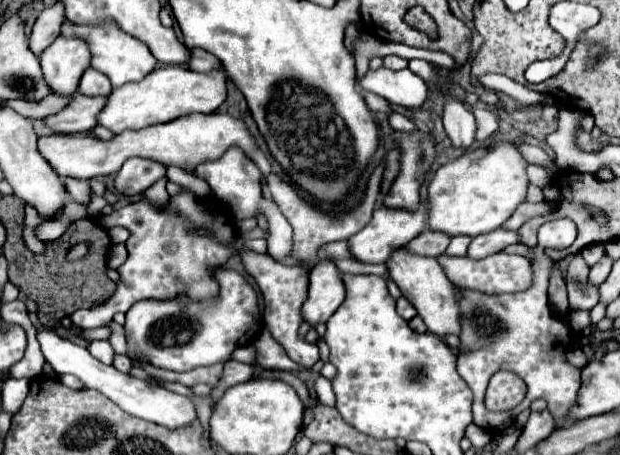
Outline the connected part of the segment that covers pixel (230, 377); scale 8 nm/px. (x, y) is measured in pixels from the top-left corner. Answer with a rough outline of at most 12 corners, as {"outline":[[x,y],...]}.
{"outline":[[230,360],[224,380],[212,390],[212,400],[226,388],[250,380],[254,364]]}

